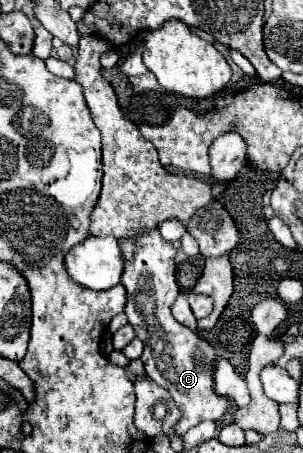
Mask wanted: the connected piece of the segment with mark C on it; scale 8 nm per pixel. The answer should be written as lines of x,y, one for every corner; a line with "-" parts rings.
159,230
137,234
119,244
123,254
121,284
127,288
125,314
135,328
135,334
145,344
141,362
145,364
147,376
161,388
167,388
175,406
181,410
182,416
174,428
175,435
183,436
204,420
216,422
225,414
227,400
217,396
214,390
215,350
209,342
201,340
193,330
181,326
171,316
171,302
181,290
175,280
177,250
161,238

